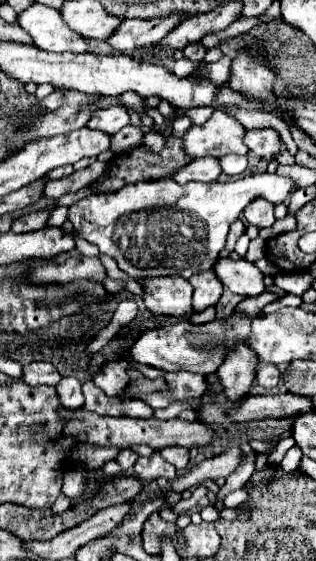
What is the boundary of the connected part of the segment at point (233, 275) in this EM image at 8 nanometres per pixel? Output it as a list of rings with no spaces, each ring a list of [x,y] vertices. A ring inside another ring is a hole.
[[[220,257],[216,261],[216,267],[212,267],[212,269],[218,275],[218,279],[232,293],[252,297],[252,295],[258,295],[258,293],[264,291],[260,269],[254,263],[246,261],[246,259],[234,261],[230,257]]]

